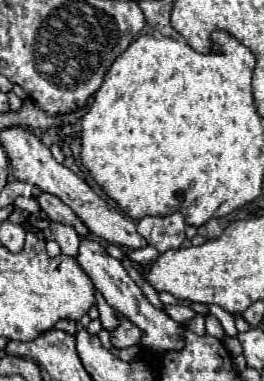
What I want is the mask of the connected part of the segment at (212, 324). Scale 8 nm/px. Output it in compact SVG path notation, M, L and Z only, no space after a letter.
M212 314L206 316L206 332L212 334L214 338L220 338L220 340L224 338L224 328L222 328L222 324L218 322L218 318L212 316Z

